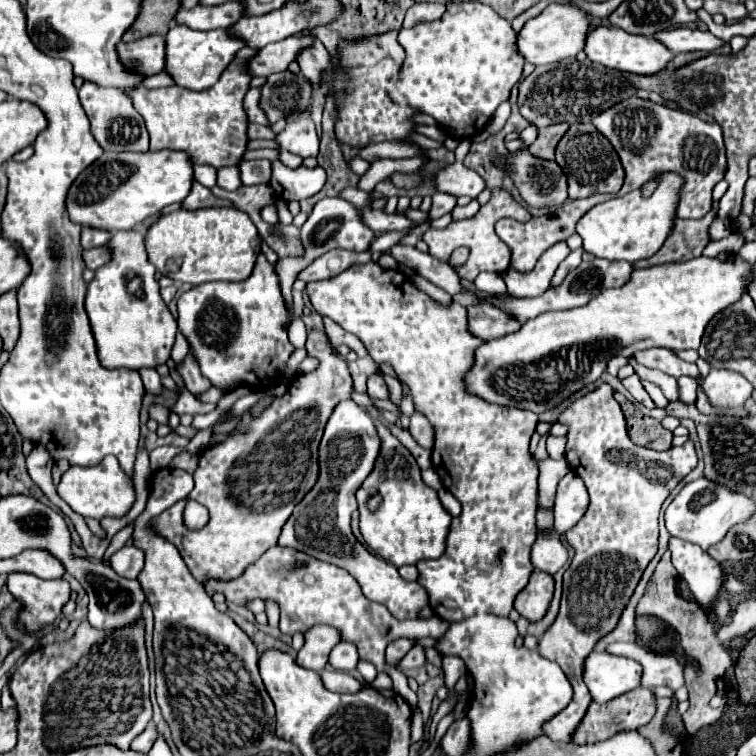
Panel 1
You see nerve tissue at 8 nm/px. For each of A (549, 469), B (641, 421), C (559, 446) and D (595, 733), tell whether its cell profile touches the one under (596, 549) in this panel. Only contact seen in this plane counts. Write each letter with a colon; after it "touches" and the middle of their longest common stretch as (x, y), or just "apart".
A: touches (567, 464)
B: touches (627, 431)
C: touches (565, 447)
D: touches (581, 721)

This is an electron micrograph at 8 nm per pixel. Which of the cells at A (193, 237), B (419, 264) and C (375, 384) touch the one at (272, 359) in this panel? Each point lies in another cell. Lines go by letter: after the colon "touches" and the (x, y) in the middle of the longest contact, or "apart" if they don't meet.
A: touches (229, 281)
B: apart
C: apart

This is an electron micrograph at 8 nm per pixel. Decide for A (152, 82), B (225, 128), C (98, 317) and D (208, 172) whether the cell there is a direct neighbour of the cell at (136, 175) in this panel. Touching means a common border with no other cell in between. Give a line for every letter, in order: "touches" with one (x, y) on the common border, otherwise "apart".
A: apart
B: touches (175, 150)
C: touches (125, 229)
D: touches (193, 171)

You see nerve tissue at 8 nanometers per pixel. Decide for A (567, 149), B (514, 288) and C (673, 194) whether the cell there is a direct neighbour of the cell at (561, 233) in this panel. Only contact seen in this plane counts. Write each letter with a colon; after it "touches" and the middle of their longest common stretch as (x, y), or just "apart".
A: touches (590, 195)
B: touches (537, 259)
C: touches (591, 208)

